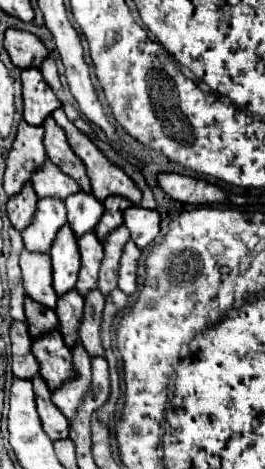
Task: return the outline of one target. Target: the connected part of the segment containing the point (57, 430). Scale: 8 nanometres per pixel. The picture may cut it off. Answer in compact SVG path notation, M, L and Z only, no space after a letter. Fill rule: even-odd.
M33 377L31 379L33 389L35 389L35 401L37 401L37 413L39 419L43 423L43 431L51 437L51 441L59 441L59 439L67 439L69 437L69 421L67 417L63 417L63 413L59 413L59 409L53 405L51 397L49 397L49 389L47 383L43 381L43 377Z

